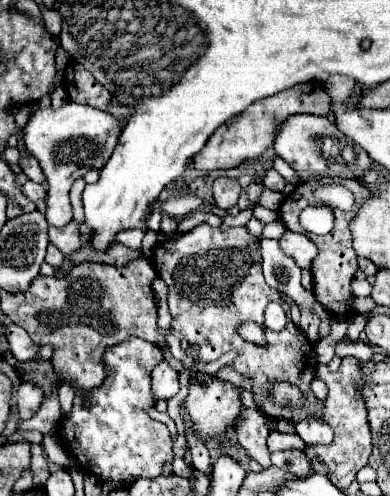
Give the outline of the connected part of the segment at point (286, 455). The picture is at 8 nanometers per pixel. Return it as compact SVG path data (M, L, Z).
M297 449L277 451L277 453L271 455L271 461L273 461L275 467L287 469L287 471L291 471L293 475L307 475L307 471L309 471L307 455L305 455L303 451L297 451Z

